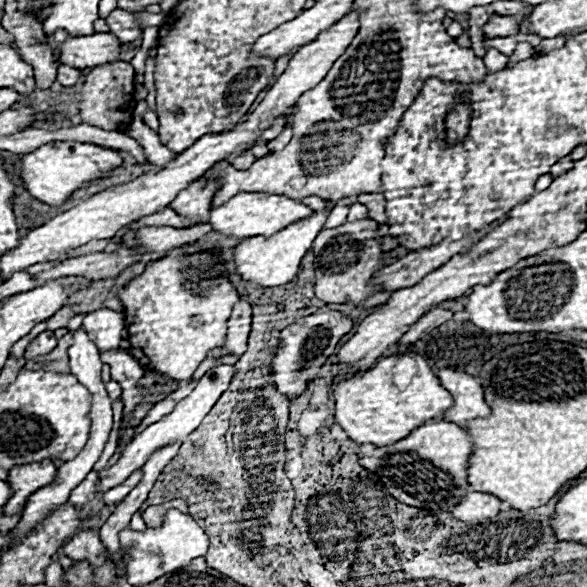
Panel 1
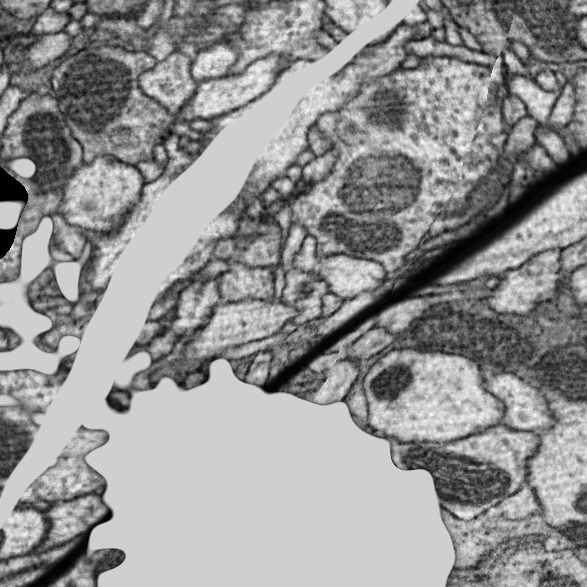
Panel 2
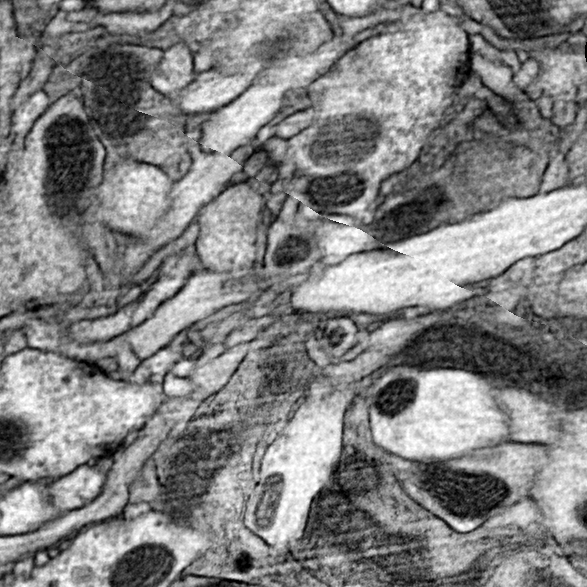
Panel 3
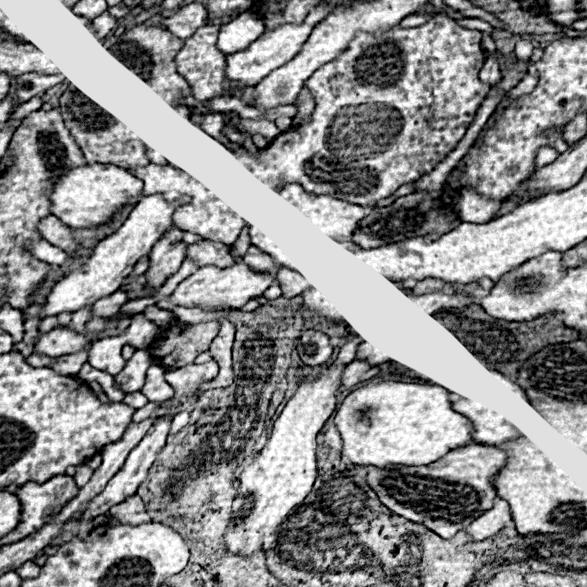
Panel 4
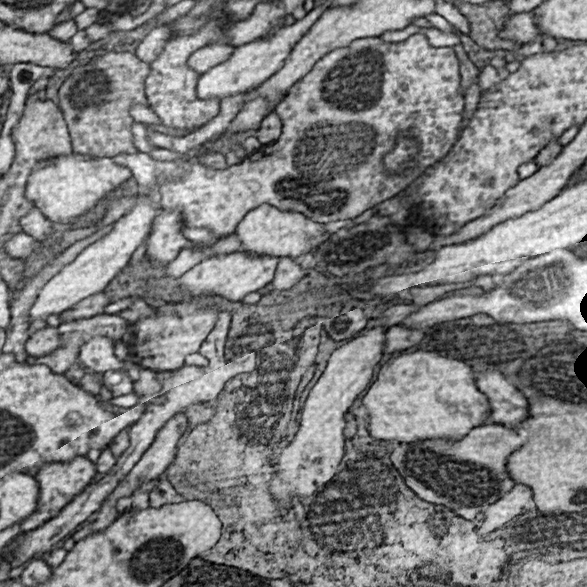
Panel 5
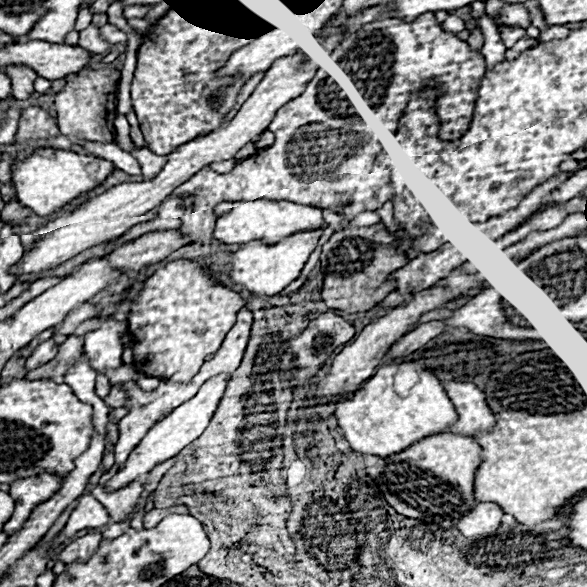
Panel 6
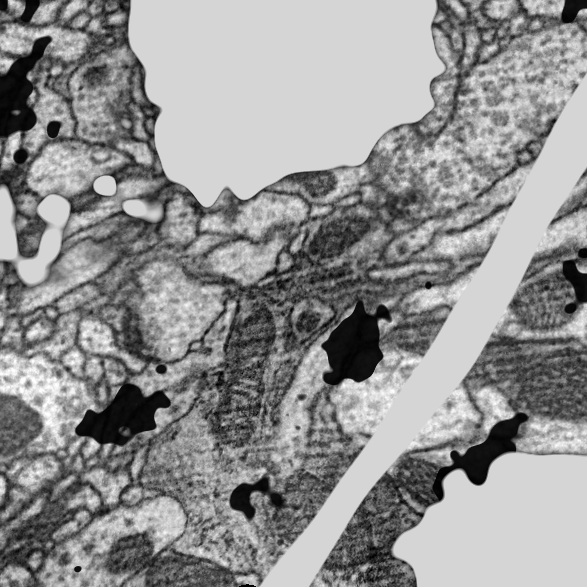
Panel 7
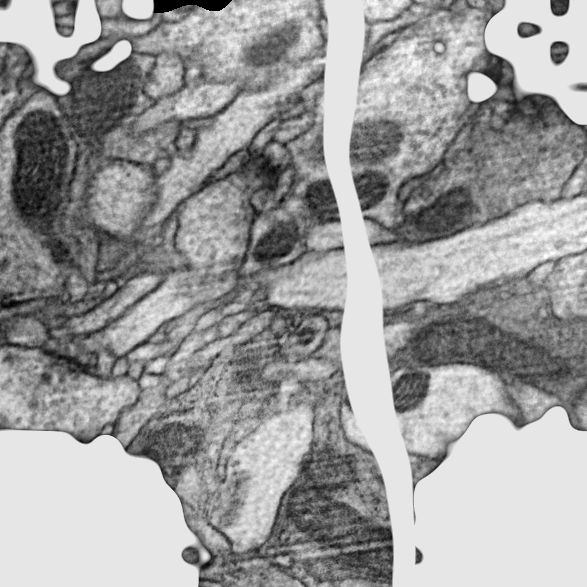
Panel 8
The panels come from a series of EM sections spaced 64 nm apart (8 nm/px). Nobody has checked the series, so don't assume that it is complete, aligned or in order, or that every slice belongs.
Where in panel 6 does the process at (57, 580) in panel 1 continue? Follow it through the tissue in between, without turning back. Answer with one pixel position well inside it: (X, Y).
(45, 582)

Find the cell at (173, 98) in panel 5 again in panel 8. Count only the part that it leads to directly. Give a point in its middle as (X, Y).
(168, 76)

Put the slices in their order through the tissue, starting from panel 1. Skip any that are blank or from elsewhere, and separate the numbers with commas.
1, 6, 7, 5, 4, 2, 3, 8

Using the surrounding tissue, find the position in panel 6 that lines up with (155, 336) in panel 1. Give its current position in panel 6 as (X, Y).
(155, 344)

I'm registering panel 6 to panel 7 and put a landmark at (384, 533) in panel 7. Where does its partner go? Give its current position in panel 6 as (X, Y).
(372, 537)

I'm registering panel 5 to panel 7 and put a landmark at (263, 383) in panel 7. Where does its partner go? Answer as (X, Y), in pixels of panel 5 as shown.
(292, 386)

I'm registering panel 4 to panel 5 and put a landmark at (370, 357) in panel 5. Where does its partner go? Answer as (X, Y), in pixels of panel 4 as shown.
(335, 386)

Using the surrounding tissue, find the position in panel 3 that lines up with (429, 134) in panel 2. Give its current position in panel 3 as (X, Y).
(397, 92)

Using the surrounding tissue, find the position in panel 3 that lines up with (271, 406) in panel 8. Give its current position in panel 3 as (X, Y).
(303, 409)

